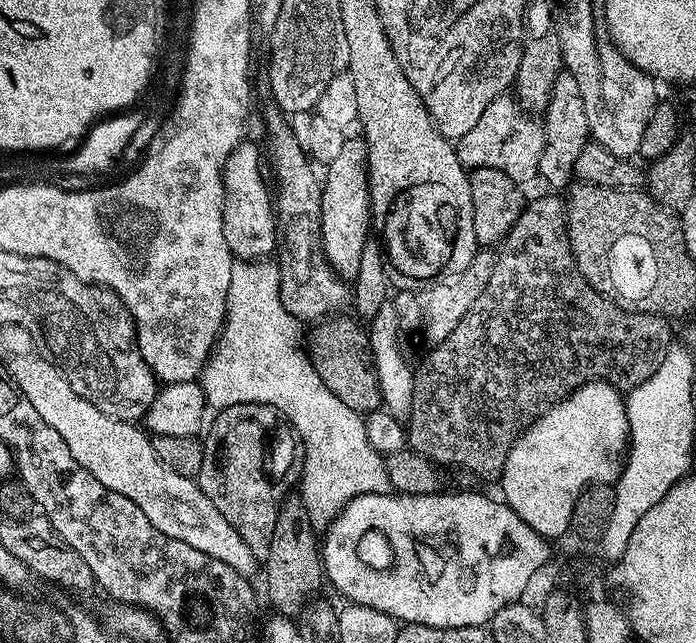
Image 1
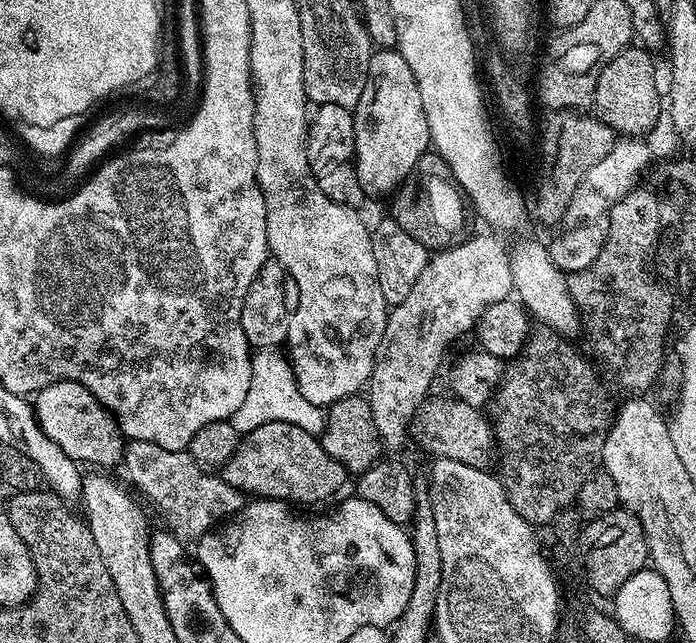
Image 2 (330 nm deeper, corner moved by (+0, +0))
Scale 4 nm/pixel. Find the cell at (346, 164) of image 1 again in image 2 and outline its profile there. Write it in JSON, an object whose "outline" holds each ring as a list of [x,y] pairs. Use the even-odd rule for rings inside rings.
{"outline":[[[373,51],[368,67],[368,81],[352,117],[356,139],[354,167],[358,182],[369,197],[387,197],[412,173],[432,143],[425,111],[422,110],[421,95],[418,94],[418,83],[400,52]]]}

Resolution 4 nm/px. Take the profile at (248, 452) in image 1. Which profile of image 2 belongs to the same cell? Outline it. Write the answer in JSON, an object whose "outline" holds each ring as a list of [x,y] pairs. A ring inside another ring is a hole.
{"outline":[[[266,422],[247,433],[222,473],[226,483],[249,497],[279,500],[292,506],[320,504],[330,499],[349,476],[342,462],[334,462],[326,454],[317,437],[290,422]]]}

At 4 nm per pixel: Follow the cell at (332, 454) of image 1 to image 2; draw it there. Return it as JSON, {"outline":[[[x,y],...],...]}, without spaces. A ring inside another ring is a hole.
{"outline":[[[260,350],[252,357],[250,394],[246,394],[246,402],[238,406],[231,422],[234,430],[241,434],[250,433],[266,422],[290,422],[294,426],[302,426],[302,430],[306,430],[312,436],[319,437],[324,430],[325,415],[325,409],[314,406],[306,402],[306,398],[302,398],[287,355],[280,350]]]}

